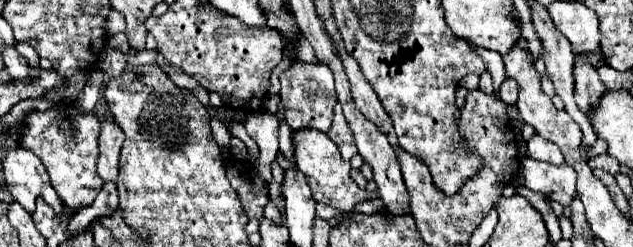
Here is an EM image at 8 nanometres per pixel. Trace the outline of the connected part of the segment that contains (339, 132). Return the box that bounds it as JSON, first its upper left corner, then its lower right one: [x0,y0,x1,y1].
[326,103,358,161]

